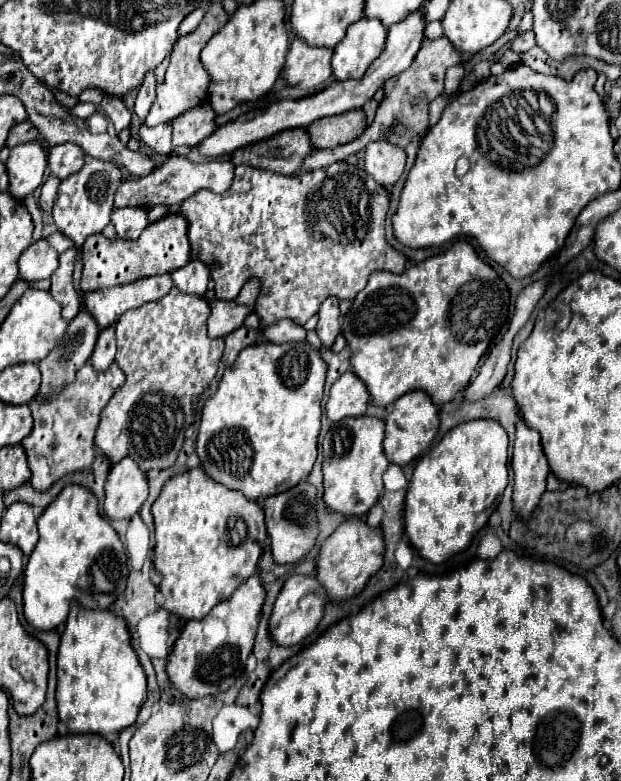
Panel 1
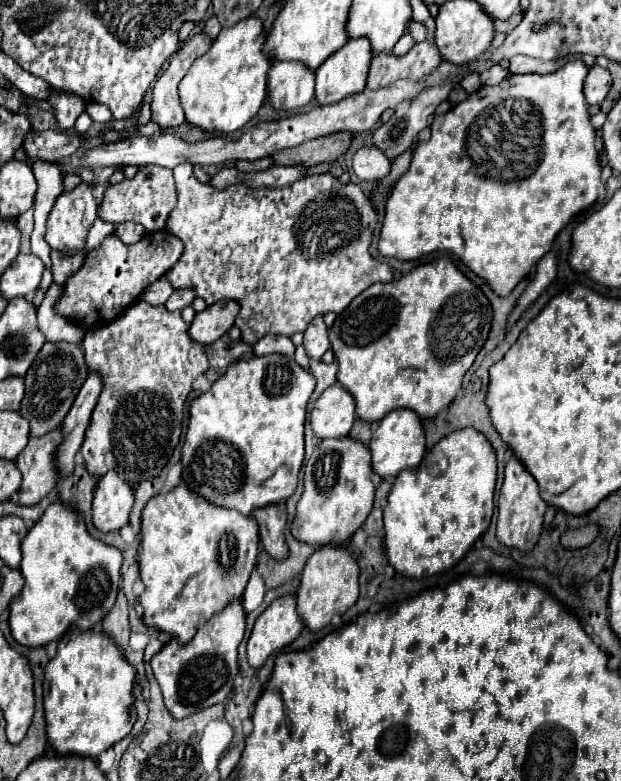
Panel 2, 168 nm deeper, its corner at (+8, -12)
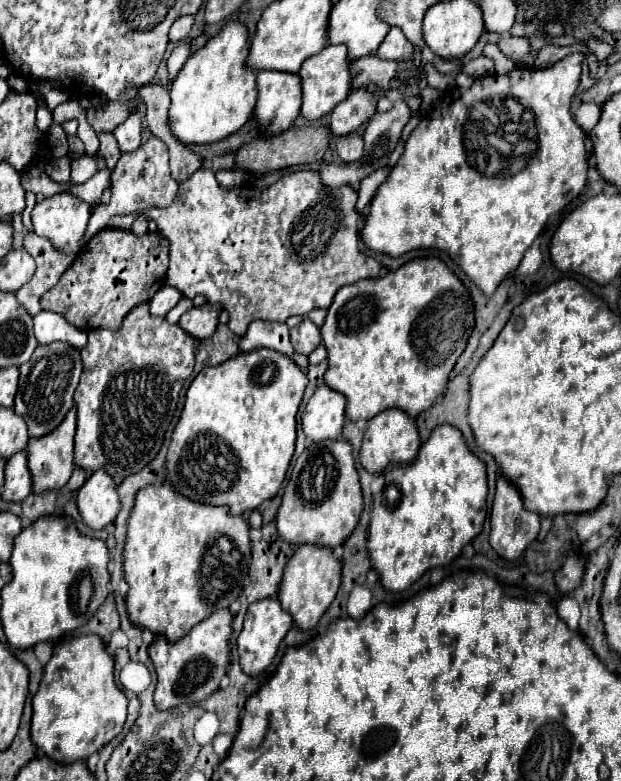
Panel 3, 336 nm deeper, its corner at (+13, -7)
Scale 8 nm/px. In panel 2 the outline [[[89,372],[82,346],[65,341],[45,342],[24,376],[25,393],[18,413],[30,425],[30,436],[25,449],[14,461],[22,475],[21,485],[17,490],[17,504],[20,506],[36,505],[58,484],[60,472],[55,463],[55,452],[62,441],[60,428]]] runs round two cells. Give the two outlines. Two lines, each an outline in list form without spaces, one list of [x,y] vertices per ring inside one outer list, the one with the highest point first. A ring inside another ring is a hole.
[[[65,341],[43,344],[24,376],[25,393],[18,412],[30,425],[30,436],[43,437],[50,431],[62,427],[63,420],[71,410],[89,372],[82,346]]]
[[[61,429],[52,430],[43,437],[29,436],[25,449],[14,461],[22,475],[17,490],[20,506],[36,505],[58,484],[60,472],[55,463],[55,452],[61,441]]]

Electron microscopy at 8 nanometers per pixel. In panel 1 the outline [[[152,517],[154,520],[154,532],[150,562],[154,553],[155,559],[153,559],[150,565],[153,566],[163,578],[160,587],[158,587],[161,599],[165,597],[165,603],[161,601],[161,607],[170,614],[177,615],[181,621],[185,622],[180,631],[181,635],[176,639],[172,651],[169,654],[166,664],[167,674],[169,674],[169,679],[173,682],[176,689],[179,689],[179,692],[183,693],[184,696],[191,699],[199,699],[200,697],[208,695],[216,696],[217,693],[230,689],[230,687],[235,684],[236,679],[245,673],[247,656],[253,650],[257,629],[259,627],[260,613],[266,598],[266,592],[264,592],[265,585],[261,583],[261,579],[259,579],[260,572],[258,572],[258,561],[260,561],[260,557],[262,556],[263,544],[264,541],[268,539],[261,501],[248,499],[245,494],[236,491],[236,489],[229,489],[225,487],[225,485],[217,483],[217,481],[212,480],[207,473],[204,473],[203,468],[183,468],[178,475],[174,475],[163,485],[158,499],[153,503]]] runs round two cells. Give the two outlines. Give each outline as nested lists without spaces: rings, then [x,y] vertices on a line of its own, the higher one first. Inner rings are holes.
[[[194,467],[192,469],[183,468],[178,473],[178,475],[174,475],[173,477],[171,477],[171,479],[168,479],[167,482],[165,482],[165,485],[163,485],[163,488],[161,490],[161,493],[158,499],[155,500],[155,503],[153,503],[152,517],[154,520],[154,532],[153,532],[152,557],[150,559],[150,562],[153,558],[154,553],[155,553],[155,559],[153,559],[153,562],[150,563],[150,565],[153,566],[155,570],[157,570],[157,572],[163,578],[163,580],[161,581],[160,587],[158,587],[158,592],[159,592],[161,599],[165,597],[165,603],[161,601],[161,607],[165,609],[165,611],[168,611],[170,614],[177,615],[181,619],[181,621],[185,622],[188,620],[203,619],[203,617],[207,616],[207,614],[211,612],[211,609],[215,608],[220,601],[226,601],[226,599],[231,597],[232,593],[235,592],[235,589],[239,588],[239,585],[242,585],[243,582],[245,582],[247,579],[249,579],[249,577],[251,577],[251,575],[254,575],[254,573],[258,572],[258,561],[260,561],[260,557],[262,556],[263,544],[264,544],[264,541],[268,539],[268,533],[266,530],[266,525],[265,525],[265,520],[264,520],[265,515],[264,515],[264,510],[261,506],[261,501],[248,499],[248,497],[245,496],[245,494],[239,491],[236,491],[236,489],[229,489],[228,487],[225,487],[225,485],[221,485],[220,483],[217,483],[217,481],[212,480],[211,477],[207,475],[207,473],[204,473],[203,468],[200,468],[200,467]]]
[[[260,572],[254,573],[249,579],[235,589],[226,601],[220,601],[203,619],[188,620],[182,625],[180,636],[176,639],[166,664],[167,674],[176,689],[191,699],[214,695],[230,689],[236,679],[245,673],[247,656],[252,652],[259,627],[260,613],[266,598],[261,583]]]

